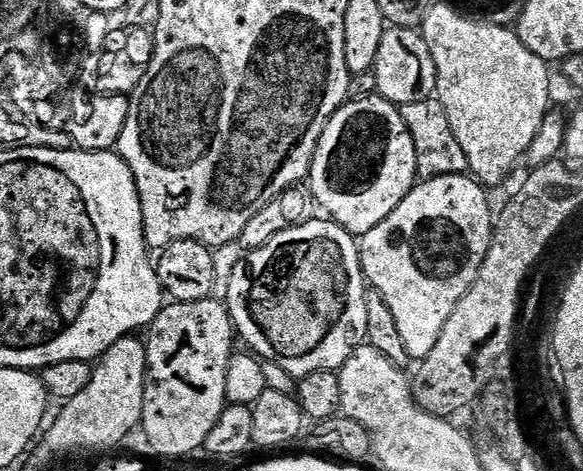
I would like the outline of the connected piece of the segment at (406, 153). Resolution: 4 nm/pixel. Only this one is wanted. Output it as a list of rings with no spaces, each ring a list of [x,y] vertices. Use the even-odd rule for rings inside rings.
[[[379,95],[362,96],[349,99],[332,115],[326,130],[322,130],[322,138],[314,154],[310,187],[321,209],[337,224],[341,224],[353,236],[363,238],[400,205],[402,198],[406,198],[406,194],[410,194],[417,183],[418,162],[414,138],[410,138],[410,130],[406,130],[406,122],[402,122],[397,105]]]

